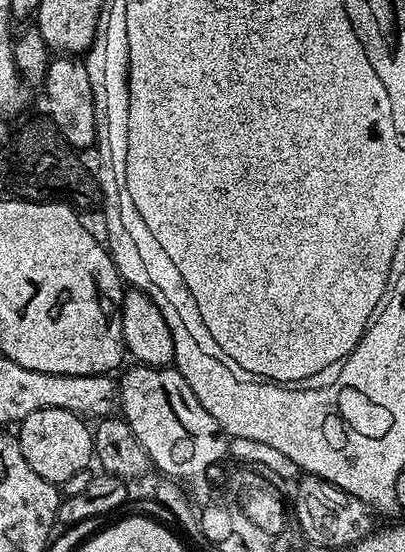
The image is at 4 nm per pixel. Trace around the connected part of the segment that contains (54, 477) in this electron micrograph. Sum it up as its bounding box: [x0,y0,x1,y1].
[16,409,94,485]

